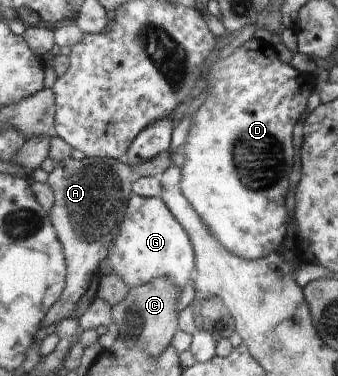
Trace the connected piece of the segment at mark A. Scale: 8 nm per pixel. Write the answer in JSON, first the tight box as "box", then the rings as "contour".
{"box":[43,157,139,328],"contour":[[[91,157],[80,161],[69,158],[54,163],[48,175],[46,183],[54,192],[51,222],[55,222],[58,240],[63,242],[63,250],[67,250],[67,294],[63,294],[63,302],[47,314],[43,328],[65,319],[80,319],[99,298],[99,284],[103,278],[103,267],[108,262],[109,246],[113,244],[117,230],[122,228],[134,181],[139,178],[124,160]]]}

